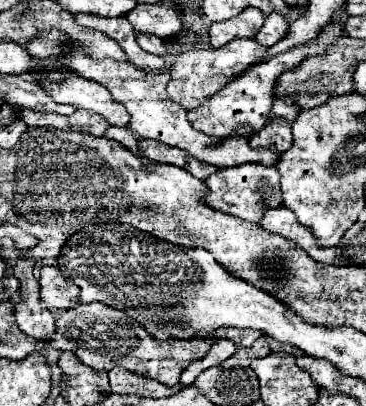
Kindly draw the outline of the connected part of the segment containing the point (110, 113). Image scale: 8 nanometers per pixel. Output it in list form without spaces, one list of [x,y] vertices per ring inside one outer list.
[[[75,71],[65,73],[65,81],[61,83],[45,83],[43,91],[51,95],[57,103],[73,105],[77,109],[87,109],[91,113],[101,115],[109,125],[127,127],[129,113],[127,109],[111,97],[111,93],[95,83],[79,77]]]

